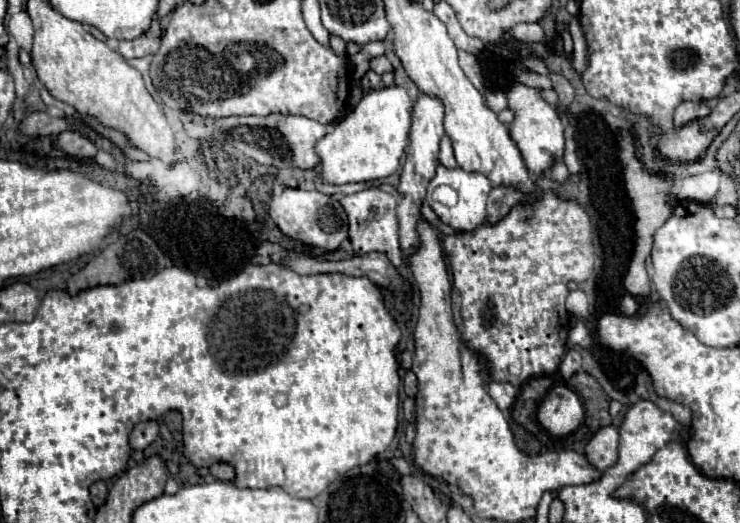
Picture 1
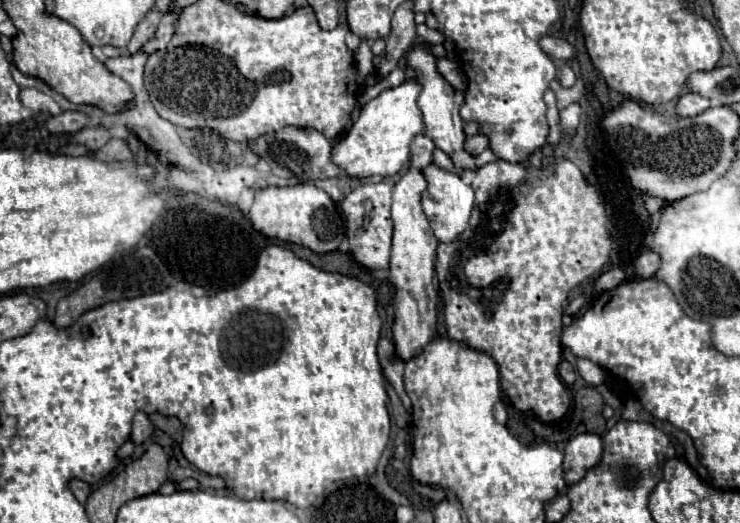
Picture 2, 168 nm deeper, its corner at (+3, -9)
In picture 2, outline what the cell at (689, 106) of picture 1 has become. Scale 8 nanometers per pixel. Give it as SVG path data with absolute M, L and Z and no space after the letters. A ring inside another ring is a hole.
M689 92L689 94L683 94L683 96L679 98L675 110L677 110L677 116L687 118L687 116L697 116L699 112L705 112L709 106L711 106L711 102L709 102L707 98Z

